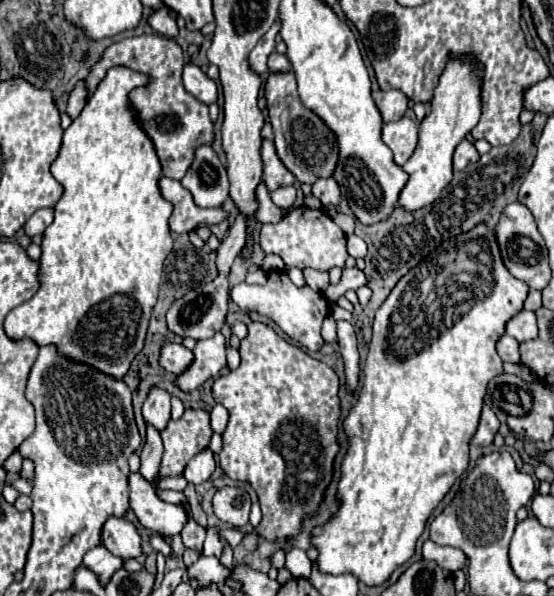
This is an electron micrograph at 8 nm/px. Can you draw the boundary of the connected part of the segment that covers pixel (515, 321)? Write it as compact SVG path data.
M520 310L520 314L512 316L506 324L506 334L514 336L518 342L532 340L538 336L538 326L536 326L536 316L530 310Z

